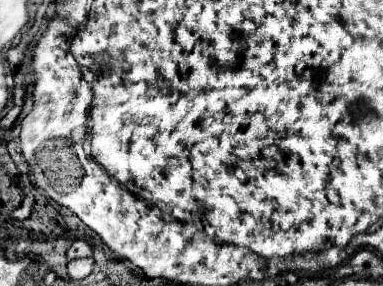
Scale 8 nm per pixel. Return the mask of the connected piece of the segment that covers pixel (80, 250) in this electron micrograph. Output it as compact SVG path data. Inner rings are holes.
M75 240L67 250L67 260L77 260L85 256L93 256L93 248L85 240Z

